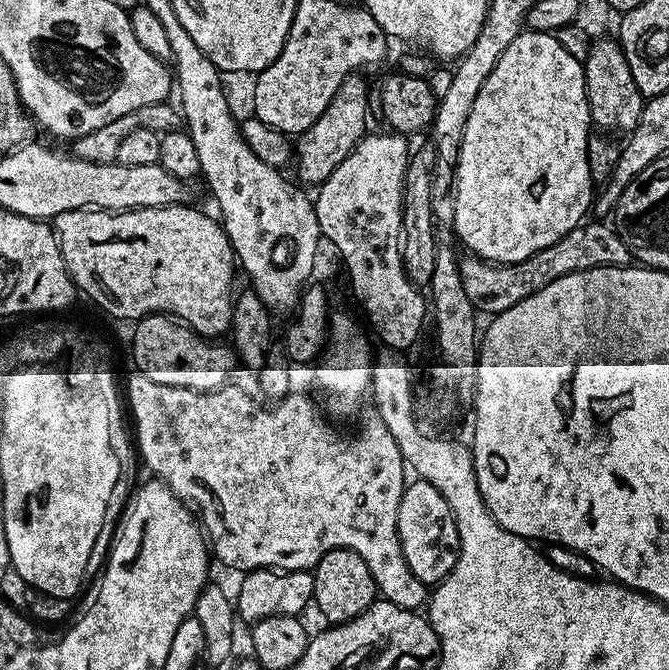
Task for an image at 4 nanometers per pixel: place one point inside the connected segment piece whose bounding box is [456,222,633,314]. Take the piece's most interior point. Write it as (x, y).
(492, 288)

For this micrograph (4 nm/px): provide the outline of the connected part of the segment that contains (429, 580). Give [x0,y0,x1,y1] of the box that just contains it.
[398,479,460,586]

